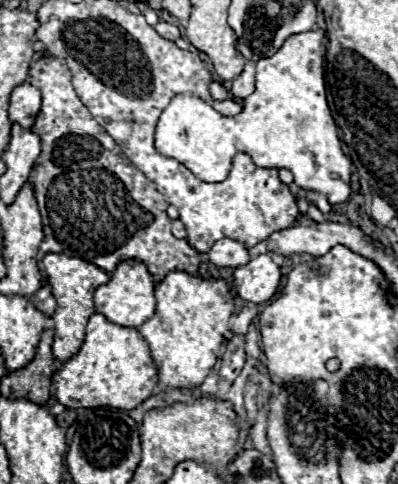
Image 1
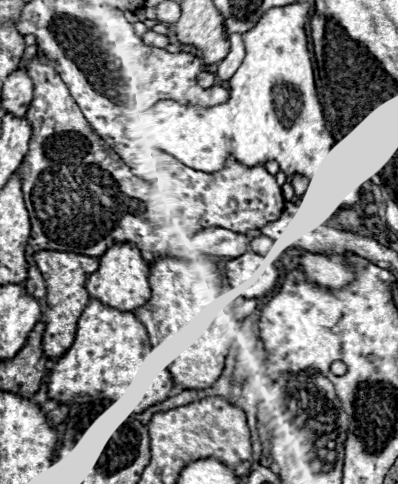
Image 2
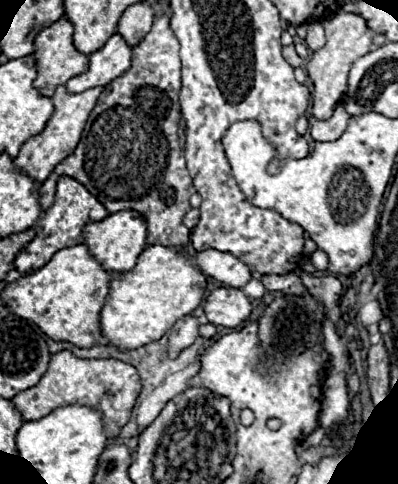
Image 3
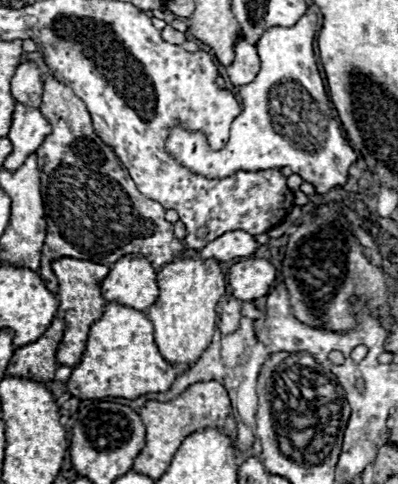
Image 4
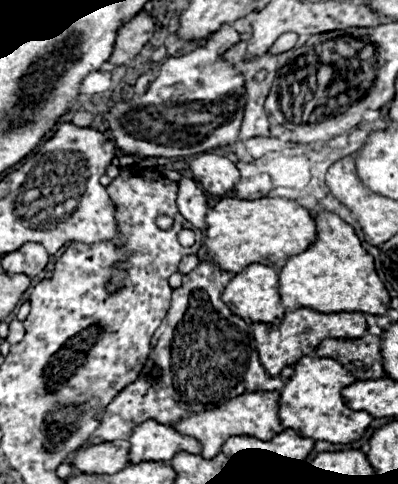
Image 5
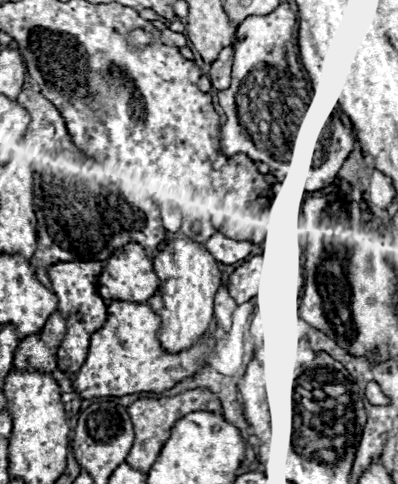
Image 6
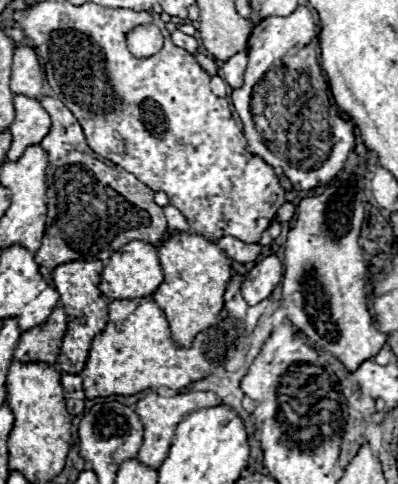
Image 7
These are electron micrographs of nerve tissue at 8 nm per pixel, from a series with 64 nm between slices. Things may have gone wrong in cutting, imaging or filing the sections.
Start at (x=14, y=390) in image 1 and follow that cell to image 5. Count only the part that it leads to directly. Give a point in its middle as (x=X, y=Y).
(x=361, y=354)

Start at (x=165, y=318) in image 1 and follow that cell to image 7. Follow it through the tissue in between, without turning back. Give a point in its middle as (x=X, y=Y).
(x=196, y=272)

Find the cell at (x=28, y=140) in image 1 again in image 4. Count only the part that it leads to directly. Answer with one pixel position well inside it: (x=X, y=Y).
(x=30, y=126)

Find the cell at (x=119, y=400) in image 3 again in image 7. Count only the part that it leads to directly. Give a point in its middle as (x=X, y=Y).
(x=160, y=415)

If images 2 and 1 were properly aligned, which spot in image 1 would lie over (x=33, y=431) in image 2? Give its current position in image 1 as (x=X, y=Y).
(x=46, y=431)

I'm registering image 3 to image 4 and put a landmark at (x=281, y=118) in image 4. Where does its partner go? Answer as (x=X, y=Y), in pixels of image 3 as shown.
(x=332, y=188)

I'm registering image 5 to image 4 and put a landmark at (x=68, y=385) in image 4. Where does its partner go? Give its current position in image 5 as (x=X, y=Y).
(x=383, y=315)

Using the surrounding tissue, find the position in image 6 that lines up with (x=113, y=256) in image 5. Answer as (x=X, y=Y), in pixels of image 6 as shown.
(x=194, y=149)

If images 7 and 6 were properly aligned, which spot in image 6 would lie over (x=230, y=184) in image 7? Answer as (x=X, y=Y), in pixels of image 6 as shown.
(x=209, y=180)

